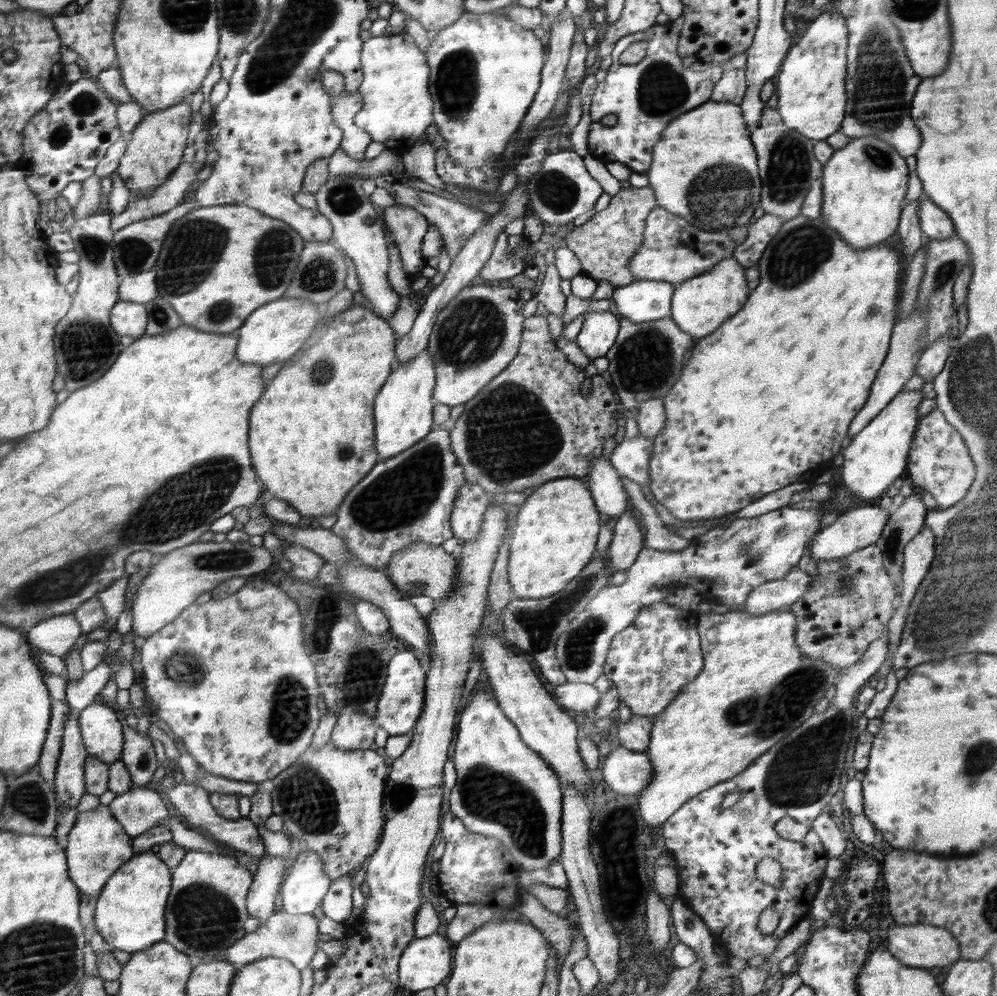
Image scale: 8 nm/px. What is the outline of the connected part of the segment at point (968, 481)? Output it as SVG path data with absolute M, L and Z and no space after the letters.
M938 409L919 419L918 430L912 443L908 474L918 491L930 492L938 503L937 508L952 508L966 496L976 479L976 468L970 450L959 430Z

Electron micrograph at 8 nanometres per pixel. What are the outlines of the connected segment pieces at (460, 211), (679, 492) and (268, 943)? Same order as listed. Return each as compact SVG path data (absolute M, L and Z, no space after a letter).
M399 182L393 183L387 191L397 204L404 204L404 206L410 206L410 208L418 210L420 214L424 215L428 224L434 223L438 225L443 246L446 248L451 260L456 257L458 251L464 246L464 243L472 237L474 231L482 227L486 223L486 219L491 216L478 208L461 204L452 199L447 199L430 192L422 192L422 190L406 188L404 184L400 184Z
M873 137L852 139L845 148L835 150L835 154L823 166L821 179L822 214L818 218L798 215L792 220L784 220L783 226L771 240L770 246L763 252L757 264L760 272L758 286L750 291L747 302L744 303L742 309L732 315L732 318L722 323L718 329L712 331L712 334L697 340L684 372L680 372L680 380L676 388L671 388L672 392L668 391L668 395L663 398L666 423L660 433L653 438L654 451L648 463L648 470L650 470L648 486L654 498L666 510L669 510L671 515L682 522L708 520L708 518L718 519L724 514L740 511L765 495L780 491L780 488L788 487L795 482L812 482L820 471L818 466L840 452L842 440L848 428L851 428L850 422L859 414L859 411L863 410L864 404L867 404L868 394L871 394L870 386L874 386L886 354L890 354L888 344L891 344L892 328L895 328L898 276L900 276L902 258L898 260L898 254L884 245L880 248L870 248L870 246L876 246L878 242L886 240L888 236L896 232L900 212L903 212L902 200L906 194L906 182L908 182L908 168L904 164L904 157L882 140Z
M275 911L254 932L247 934L228 950L229 956L225 958L233 962L239 970L256 959L267 958L268 956L288 959L296 968L304 969L310 965L319 949L316 945L317 942L320 942L318 939L318 915L315 914L303 915Z

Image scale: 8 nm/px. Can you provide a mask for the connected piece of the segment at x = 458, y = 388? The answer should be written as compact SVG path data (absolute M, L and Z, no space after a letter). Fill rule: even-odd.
M467 286L448 301L434 321L428 341L428 352L436 366L435 404L456 406L476 396L482 388L512 362L523 340L520 292L514 287ZM474 366L474 372L464 372Z

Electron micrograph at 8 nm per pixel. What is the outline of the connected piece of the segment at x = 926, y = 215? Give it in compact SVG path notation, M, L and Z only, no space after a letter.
M922 196L916 214L925 239L946 240L955 236L955 225L951 217L934 201Z

